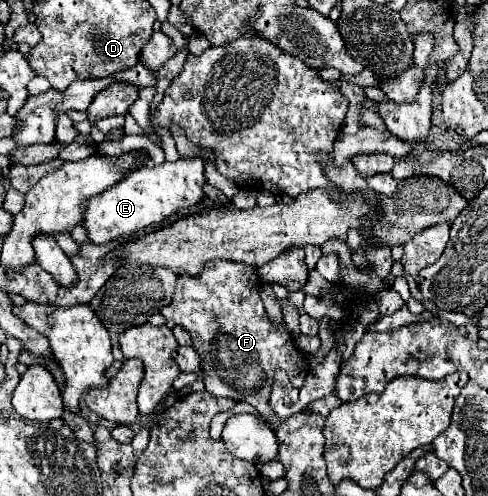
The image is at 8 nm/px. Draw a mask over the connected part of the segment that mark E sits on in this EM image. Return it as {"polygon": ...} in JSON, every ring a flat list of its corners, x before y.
{"polygon":[[181,158,177,162,163,162,161,166,145,164,141,168,135,168,135,172,125,176,109,190,101,192,99,196,93,196,87,202,83,224,93,244,119,240,123,236,143,232,153,224,163,224,169,216,173,216,173,212,181,208,197,206,201,200,205,200,205,184,207,178,203,158]]}

